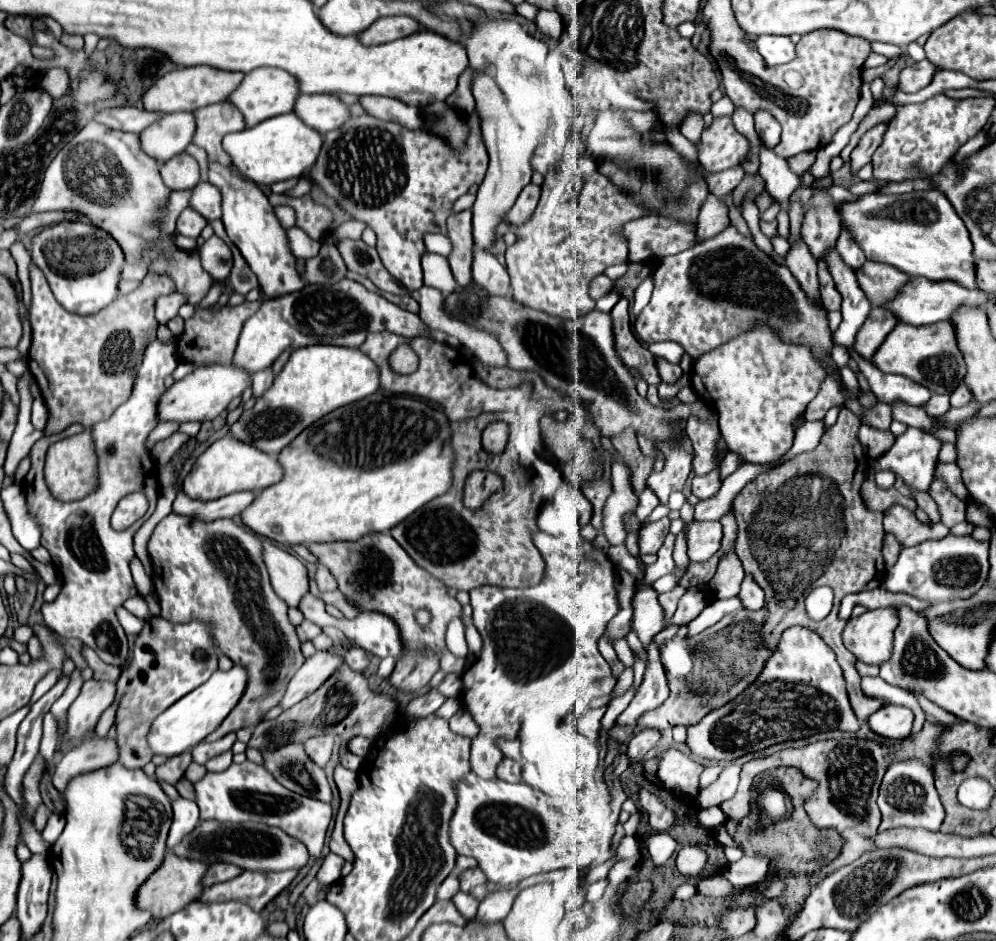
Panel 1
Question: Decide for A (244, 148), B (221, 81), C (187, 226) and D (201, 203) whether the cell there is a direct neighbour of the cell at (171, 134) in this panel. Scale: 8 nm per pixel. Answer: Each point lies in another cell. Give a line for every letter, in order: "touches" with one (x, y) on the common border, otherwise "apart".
A: apart
B: touches (177, 111)
C: apart
D: apart

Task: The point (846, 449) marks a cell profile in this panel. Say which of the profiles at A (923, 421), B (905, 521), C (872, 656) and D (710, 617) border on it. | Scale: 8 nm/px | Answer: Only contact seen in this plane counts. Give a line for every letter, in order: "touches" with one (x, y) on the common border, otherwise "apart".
A: apart
B: touches (882, 522)
C: touches (843, 643)
D: touches (712, 624)

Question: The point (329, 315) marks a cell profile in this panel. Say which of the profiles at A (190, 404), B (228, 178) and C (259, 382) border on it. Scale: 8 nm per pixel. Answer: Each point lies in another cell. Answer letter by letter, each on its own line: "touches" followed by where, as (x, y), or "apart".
A: touches (241, 367)
B: touches (287, 294)
C: touches (261, 369)

